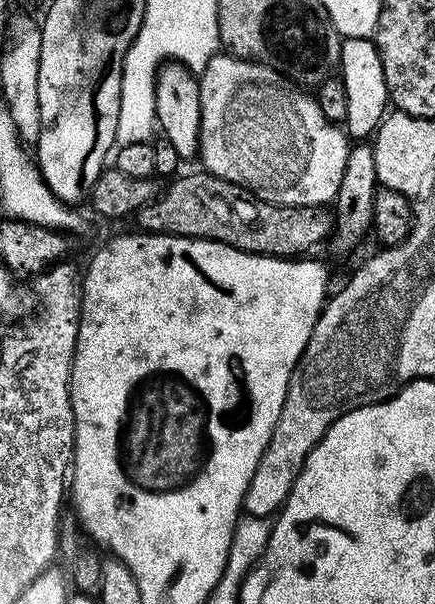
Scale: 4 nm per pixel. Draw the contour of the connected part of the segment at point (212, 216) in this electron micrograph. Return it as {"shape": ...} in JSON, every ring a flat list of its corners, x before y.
{"shape":[[208,172,189,174,167,185,153,202,135,214,147,234,174,234,180,238,202,238,222,242,248,254,268,254,292,259,305,256,332,235,335,214,324,206,277,206,256,198,239,184]]}

